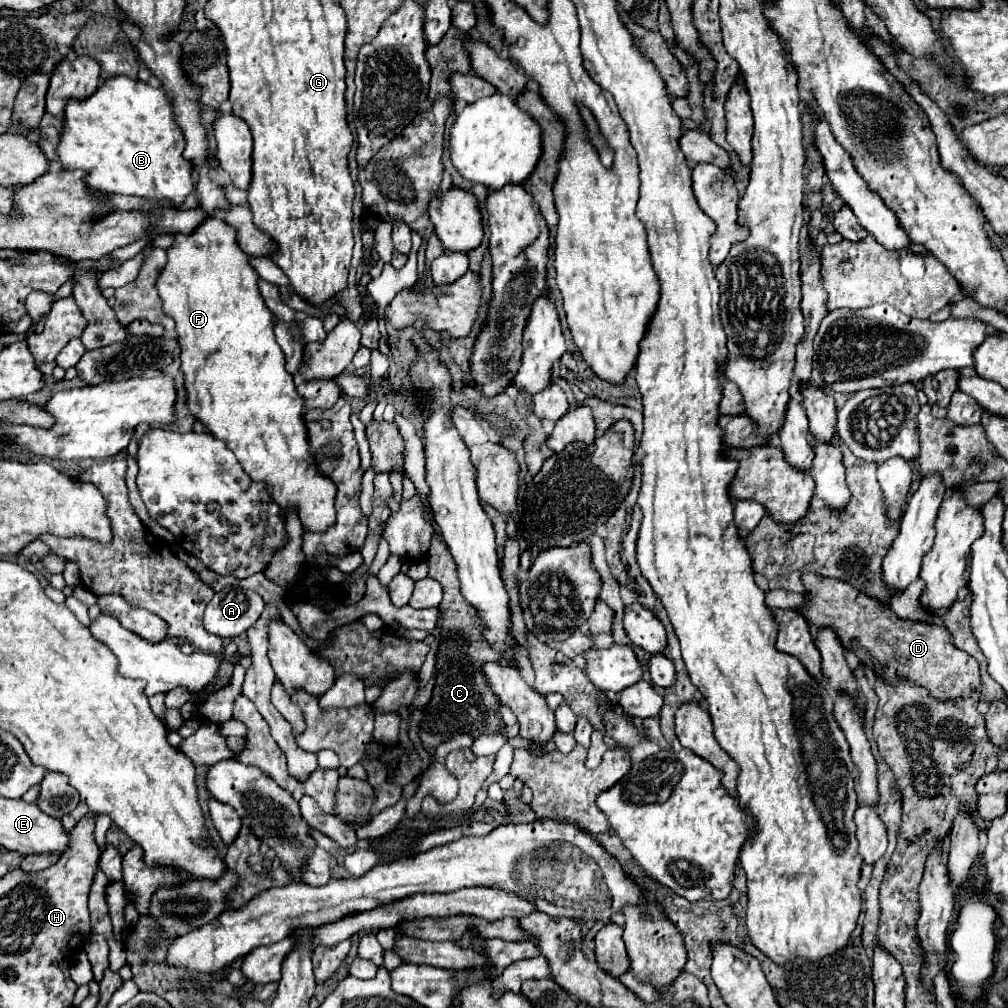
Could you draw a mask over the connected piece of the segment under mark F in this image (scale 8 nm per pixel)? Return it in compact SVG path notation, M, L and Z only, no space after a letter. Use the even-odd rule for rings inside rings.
M207 217L191 235L175 235L175 245L167 251L169 261L157 279L163 311L175 319L179 335L187 407L215 437L233 449L253 481L265 481L269 485L273 501L283 513L297 507L305 531L327 531L335 523L335 485L317 471L307 455L309 441L303 421L303 397L297 393L293 377L285 371L285 355L273 335L271 311L259 295L259 275L249 265L249 257L239 249L235 235L235 229L219 217Z

